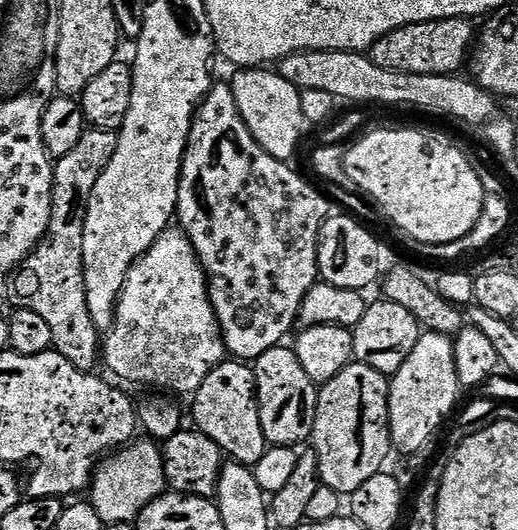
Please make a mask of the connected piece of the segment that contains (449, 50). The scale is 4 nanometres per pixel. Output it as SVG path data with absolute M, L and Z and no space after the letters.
M460 16L446 20L431 22L415 22L402 28L383 34L367 50L368 58L375 66L383 66L383 70L395 70L403 74L435 74L436 76L451 76L466 67L467 57L475 43L474 21Z

